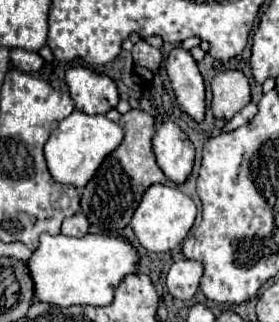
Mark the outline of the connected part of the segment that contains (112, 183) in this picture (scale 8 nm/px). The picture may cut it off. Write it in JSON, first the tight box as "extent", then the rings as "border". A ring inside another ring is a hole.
{"extent":[81,110,167,234],"border":[[[129,110],[121,116],[119,126],[125,130],[125,138],[115,152],[111,152],[103,164],[99,166],[97,174],[87,182],[81,194],[81,210],[87,216],[89,224],[95,226],[103,234],[111,234],[123,230],[137,210],[143,192],[153,184],[163,184],[167,178],[155,162],[151,152],[151,138],[155,134],[153,116],[143,110]]]}

